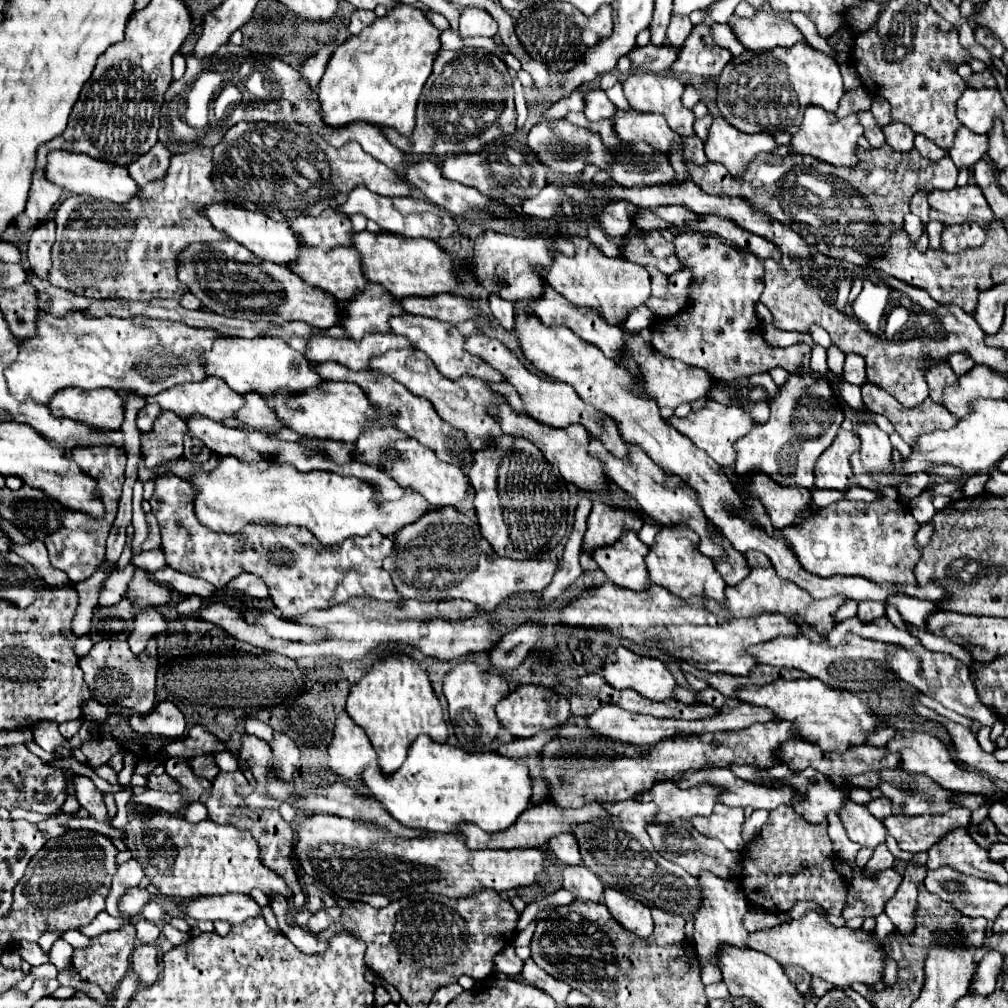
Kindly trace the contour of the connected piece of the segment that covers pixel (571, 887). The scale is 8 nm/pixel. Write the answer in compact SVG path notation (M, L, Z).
M586 865L566 867L562 887L582 901L602 901L604 897L602 881Z

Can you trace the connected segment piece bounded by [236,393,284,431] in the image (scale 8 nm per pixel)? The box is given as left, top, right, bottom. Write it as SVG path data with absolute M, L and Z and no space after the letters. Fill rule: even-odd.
M244 395L246 405L236 413L236 419L246 423L252 429L266 429L266 431L280 431L284 429L284 423L280 423L278 415L268 407L268 401L260 395Z

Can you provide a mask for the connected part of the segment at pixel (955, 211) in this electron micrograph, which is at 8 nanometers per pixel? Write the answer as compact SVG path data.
M964 185L954 187L950 191L930 191L928 203L932 209L942 211L952 217L966 217L966 219L978 219L980 223L990 223L994 219L992 209L988 207L984 193L976 185Z

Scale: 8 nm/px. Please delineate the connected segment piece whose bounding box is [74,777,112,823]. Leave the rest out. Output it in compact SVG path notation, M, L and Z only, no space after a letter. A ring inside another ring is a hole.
M88 777L74 779L74 793L76 793L76 799L80 801L80 805L90 813L92 819L104 821L104 823L112 821L108 815L108 809L104 805L102 793L96 789L96 785Z

